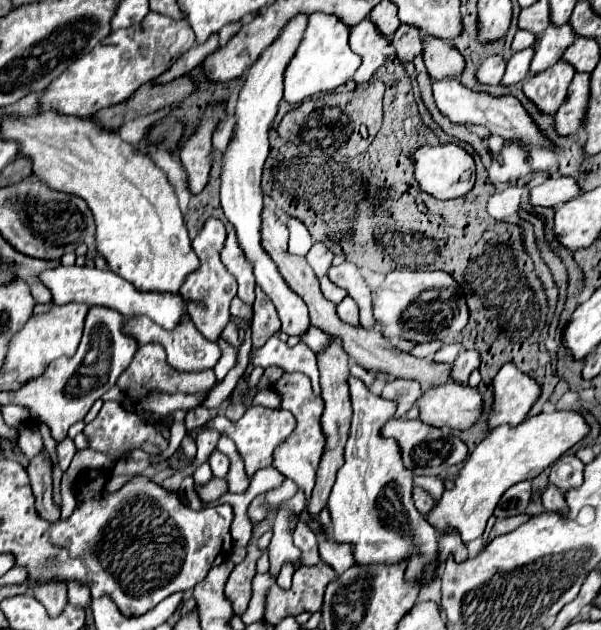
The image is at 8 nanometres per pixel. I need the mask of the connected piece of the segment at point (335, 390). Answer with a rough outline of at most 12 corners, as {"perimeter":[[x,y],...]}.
{"perimeter":[[331,337],[317,355],[325,449],[307,513],[327,505],[349,437],[349,357]]}

